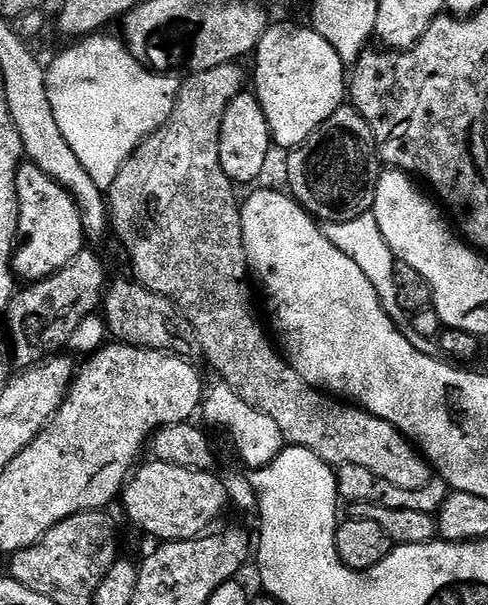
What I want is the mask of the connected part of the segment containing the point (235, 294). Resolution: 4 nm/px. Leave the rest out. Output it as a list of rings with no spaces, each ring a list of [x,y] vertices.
[[[239,64],[218,66],[205,72],[188,73],[180,81],[179,91],[175,97],[175,107],[167,123],[157,132],[150,134],[136,148],[133,156],[129,156],[129,160],[125,160],[121,172],[117,172],[117,180],[113,180],[109,191],[109,222],[113,227],[113,234],[116,234],[123,241],[123,246],[127,249],[128,256],[131,257],[131,270],[135,273],[132,274],[134,281],[138,282],[140,286],[145,287],[146,290],[152,290],[153,293],[165,296],[169,301],[175,303],[178,313],[182,314],[188,324],[195,329],[195,339],[199,341],[202,357],[207,357],[211,361],[212,368],[223,377],[220,378],[222,385],[233,388],[233,392],[237,392],[237,396],[241,396],[241,400],[245,400],[245,404],[253,404],[253,408],[257,408],[257,412],[265,412],[265,416],[272,418],[277,423],[277,428],[281,428],[281,436],[284,443],[300,446],[301,448],[309,448],[309,452],[321,456],[321,460],[328,462],[332,468],[338,468],[341,464],[357,464],[361,468],[369,468],[369,472],[374,472],[376,476],[381,476],[381,480],[389,480],[389,484],[397,484],[397,488],[409,488],[410,490],[425,488],[425,484],[429,484],[429,480],[433,476],[433,467],[423,457],[422,453],[416,449],[413,443],[400,430],[393,428],[393,424],[389,424],[385,420],[373,416],[368,410],[361,410],[354,404],[348,404],[346,401],[340,400],[322,390],[316,390],[315,387],[310,386],[305,380],[301,380],[301,376],[297,376],[294,368],[287,363],[286,358],[273,345],[264,323],[262,326],[259,323],[258,316],[255,315],[255,302],[251,299],[253,275],[248,267],[247,257],[245,256],[245,240],[241,236],[241,212],[239,211],[241,198],[240,195],[235,195],[235,190],[237,190],[236,183],[232,182],[229,176],[225,176],[225,168],[221,168],[221,156],[219,155],[221,120],[225,120],[225,108],[229,108],[229,104],[233,104],[235,97],[238,94],[244,93],[245,90],[241,67],[242,65]]]

